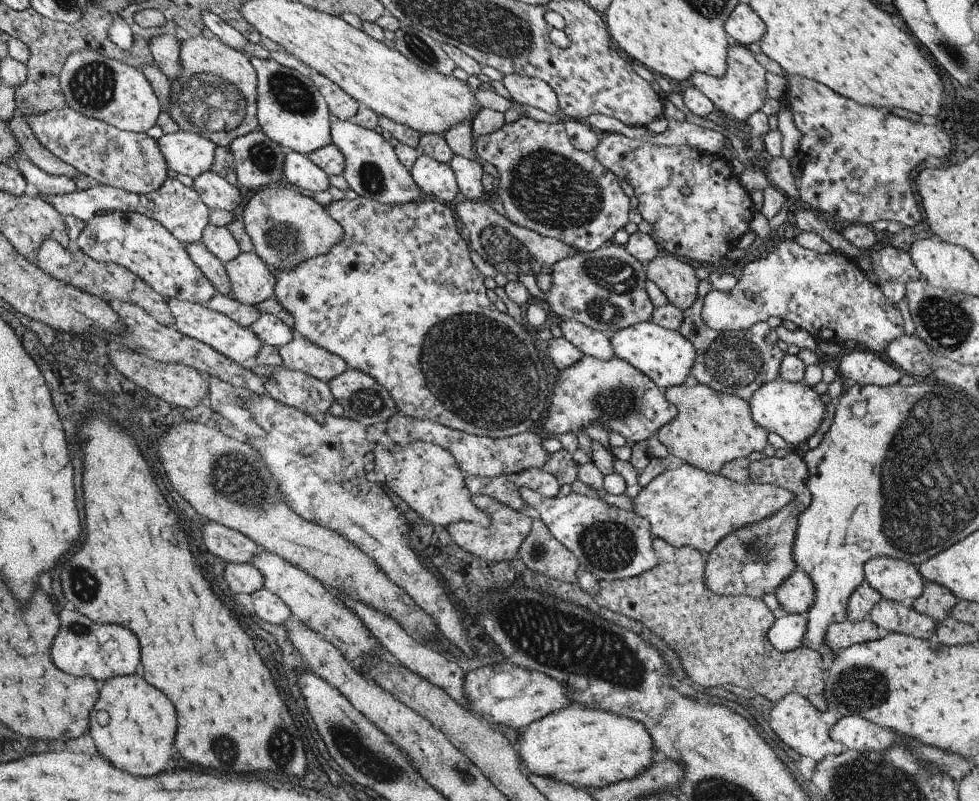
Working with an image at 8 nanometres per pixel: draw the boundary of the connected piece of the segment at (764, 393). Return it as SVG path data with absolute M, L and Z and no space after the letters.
M778 378L755 390L748 402L754 422L766 429L767 433L776 432L787 442L790 449L795 449L798 444L806 442L816 434L816 430L822 424L826 401L826 398L818 395L812 387L806 386L803 382L788 382Z

